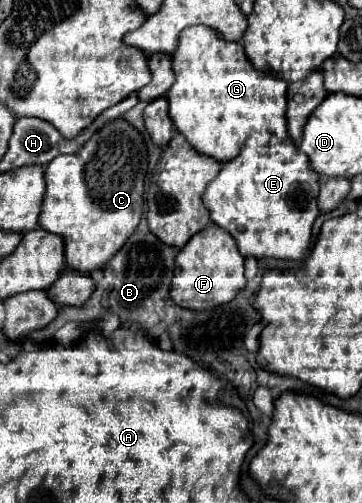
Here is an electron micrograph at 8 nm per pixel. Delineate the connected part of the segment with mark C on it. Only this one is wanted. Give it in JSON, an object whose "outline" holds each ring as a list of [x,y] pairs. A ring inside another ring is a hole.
{"outline":[[[124,119],[106,123],[74,155],[64,155],[48,163],[44,171],[46,193],[38,225],[50,233],[62,235],[66,263],[78,273],[104,269],[118,253],[118,247],[136,231],[144,211],[144,177],[148,151],[140,133]]]}

